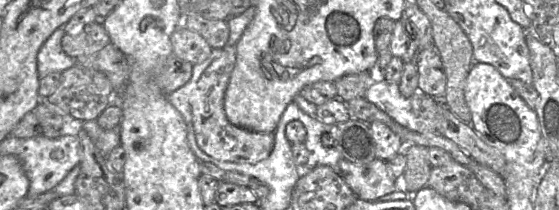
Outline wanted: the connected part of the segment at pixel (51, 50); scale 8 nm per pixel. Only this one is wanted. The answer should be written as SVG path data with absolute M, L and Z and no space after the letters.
M63 27L56 29L41 46L37 55L37 71L40 79L52 72L63 72L77 64L62 48L65 35Z

